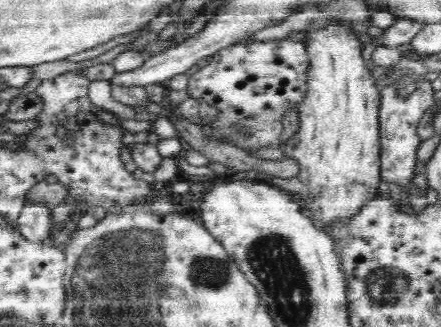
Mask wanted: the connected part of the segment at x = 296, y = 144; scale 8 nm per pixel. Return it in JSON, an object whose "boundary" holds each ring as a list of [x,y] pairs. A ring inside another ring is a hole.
{"boundary":[[[348,24],[329,25],[329,27],[323,27],[319,31],[309,31],[308,41],[306,43],[309,50],[309,66],[311,66],[311,75],[309,75],[307,83],[307,91],[304,99],[299,105],[299,121],[300,127],[297,133],[289,138],[286,143],[281,147],[281,153],[283,157],[297,159],[299,164],[299,173],[297,177],[291,177],[290,179],[273,179],[271,181],[272,187],[280,188],[282,191],[289,193],[292,201],[303,203],[305,205],[304,211],[309,215],[321,230],[325,233],[332,234],[333,230],[344,230],[345,227],[354,223],[354,220],[361,214],[365,207],[368,207],[371,203],[376,202],[376,199],[383,197],[383,184],[381,178],[381,140],[380,140],[380,125],[378,122],[379,100],[380,91],[375,87],[374,78],[366,70],[364,66],[365,53],[358,47],[358,38],[360,36],[355,35],[350,31]]]}

